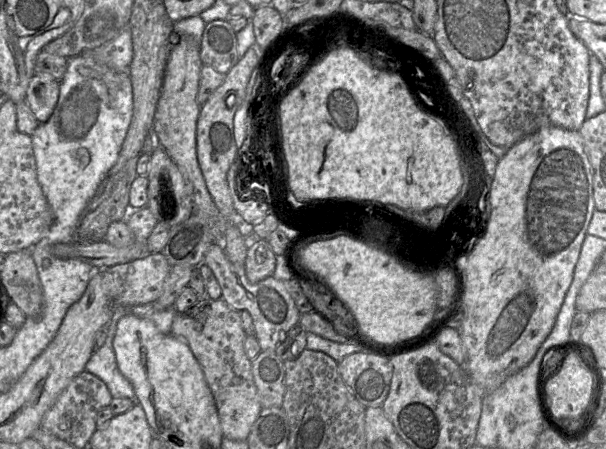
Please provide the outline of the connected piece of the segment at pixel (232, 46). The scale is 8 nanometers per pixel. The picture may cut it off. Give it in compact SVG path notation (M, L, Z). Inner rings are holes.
M227 19L206 23L200 41L202 65L210 65L218 72L227 74L240 59L236 33Z

